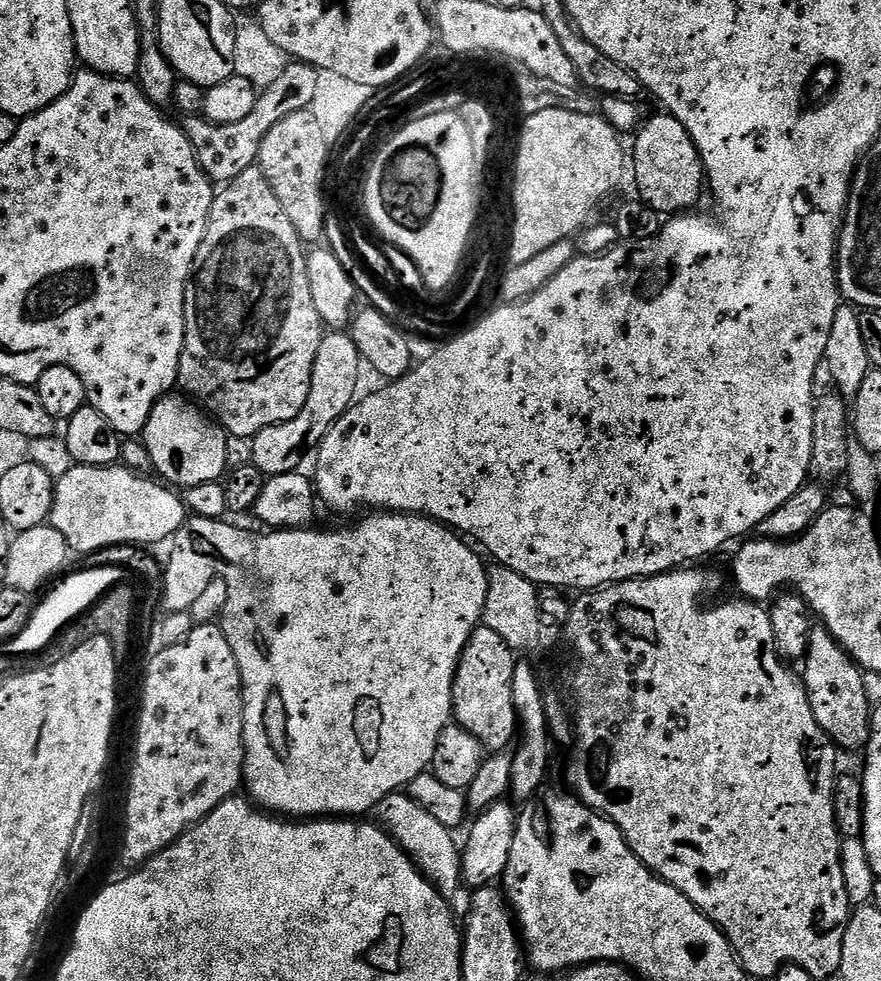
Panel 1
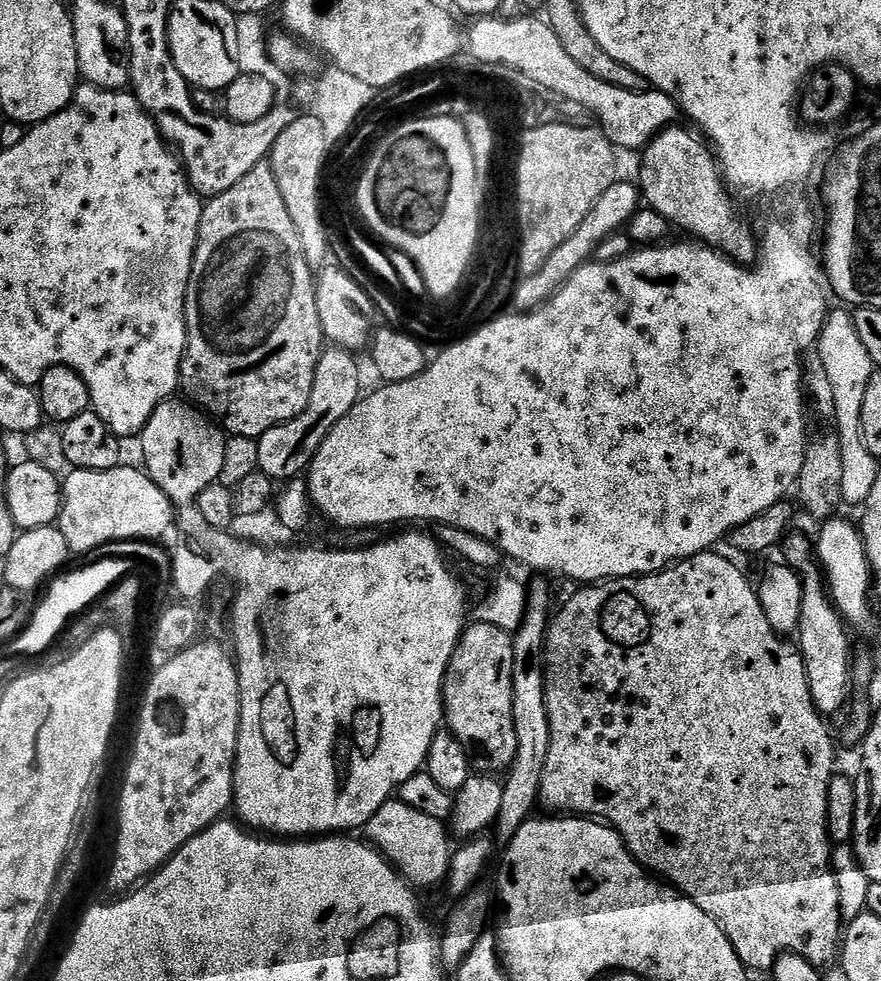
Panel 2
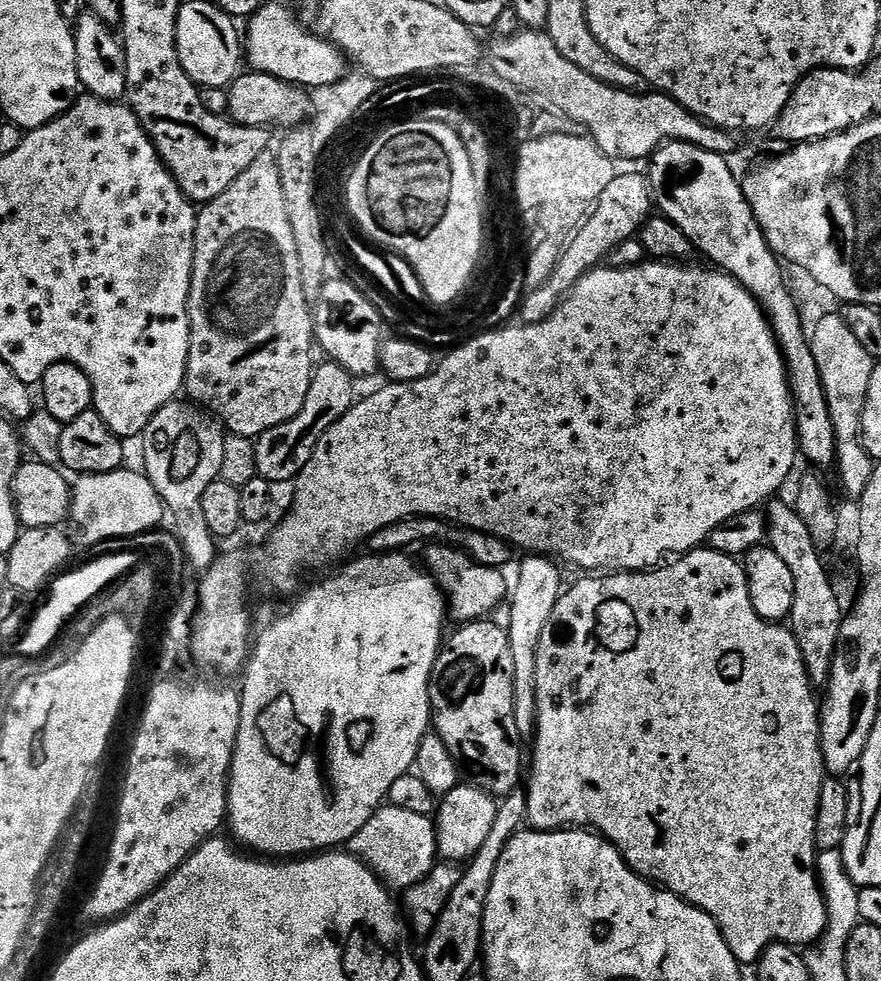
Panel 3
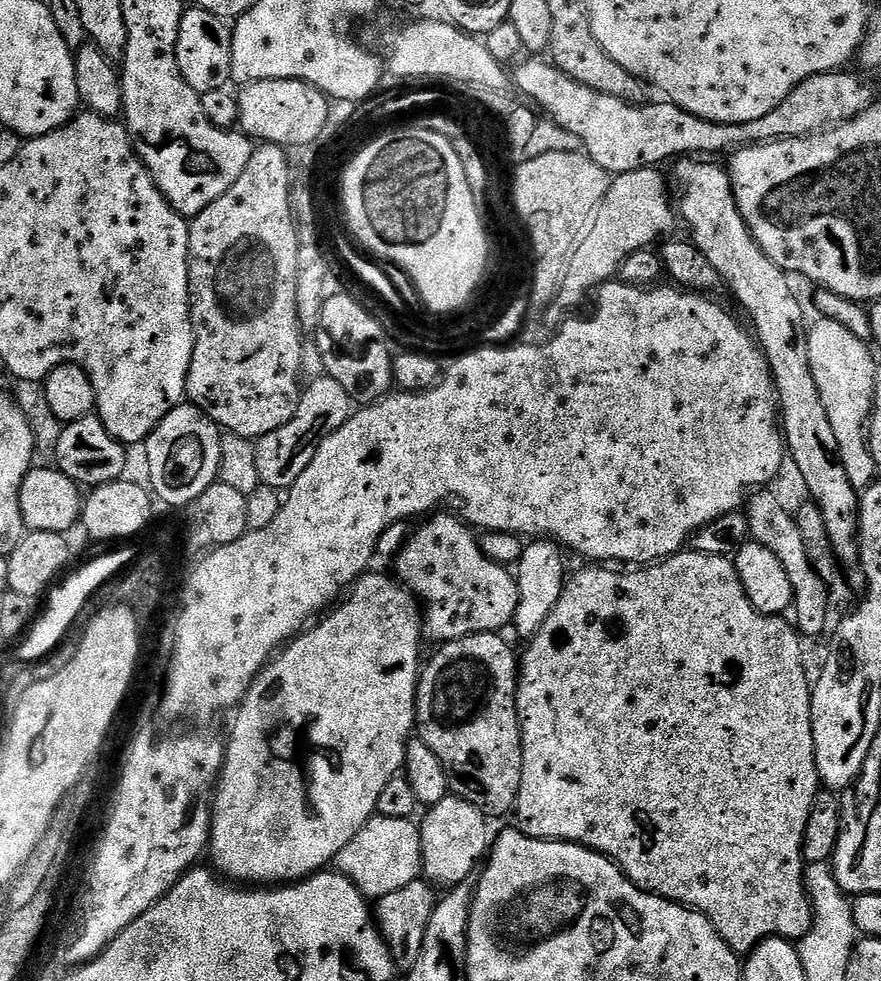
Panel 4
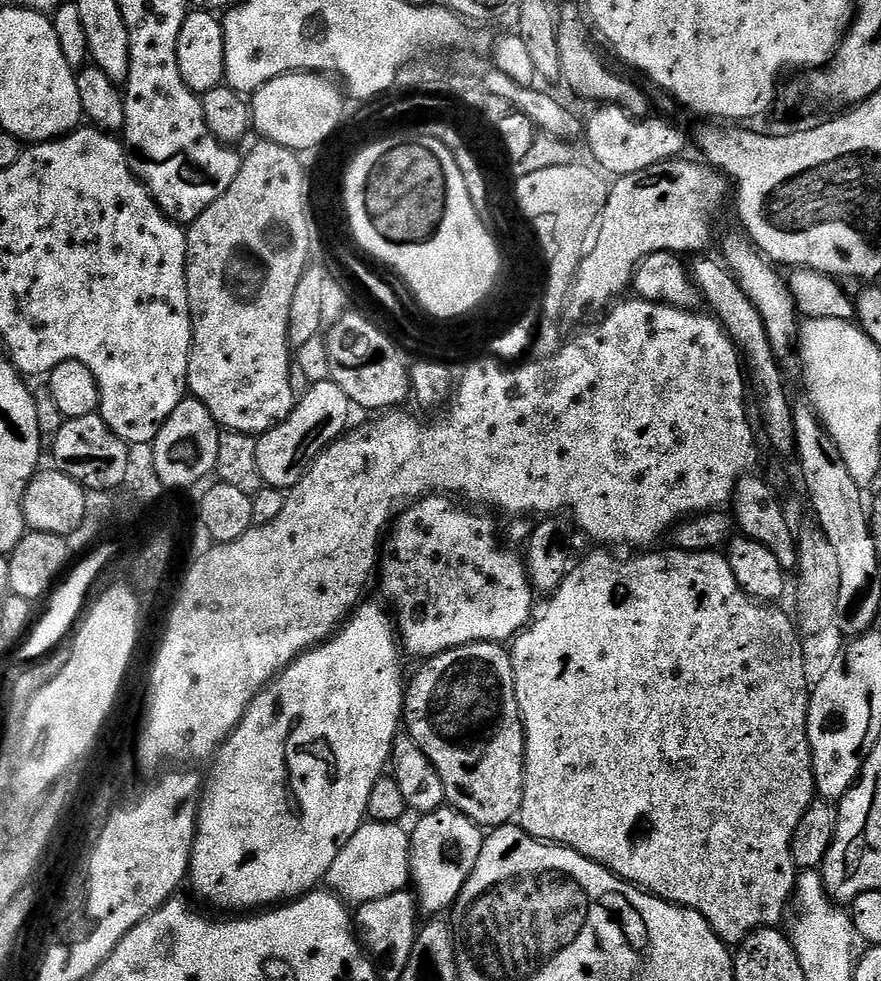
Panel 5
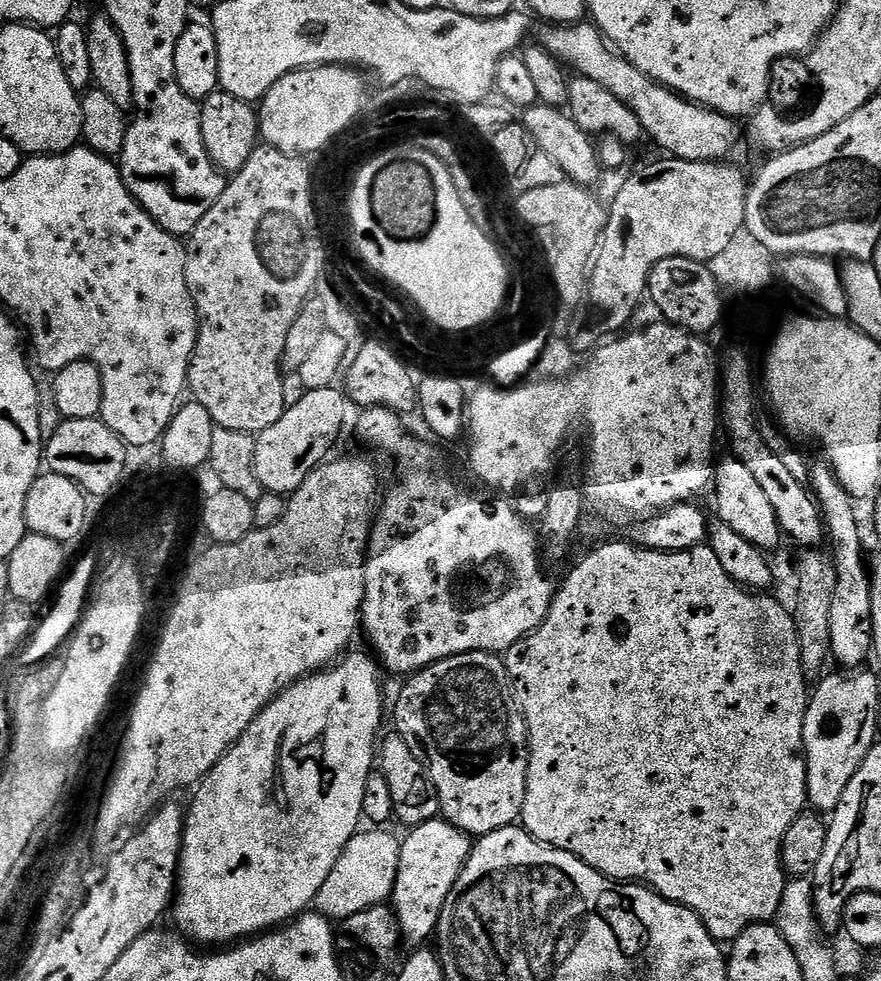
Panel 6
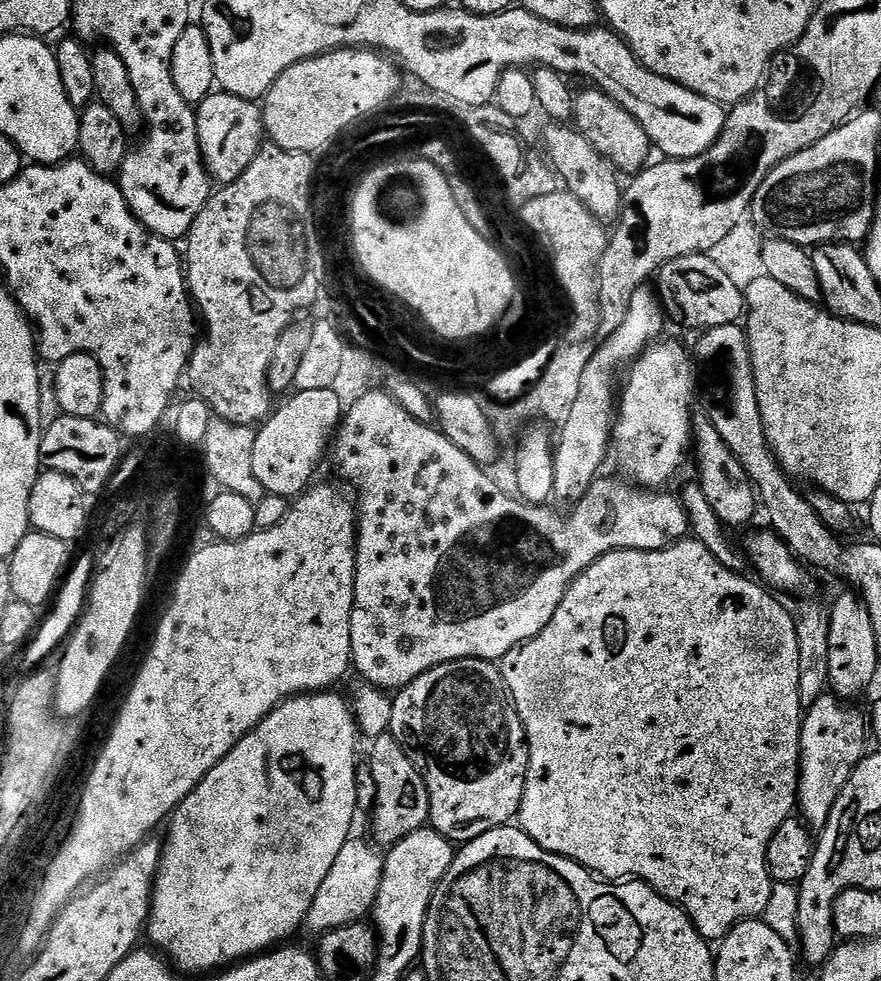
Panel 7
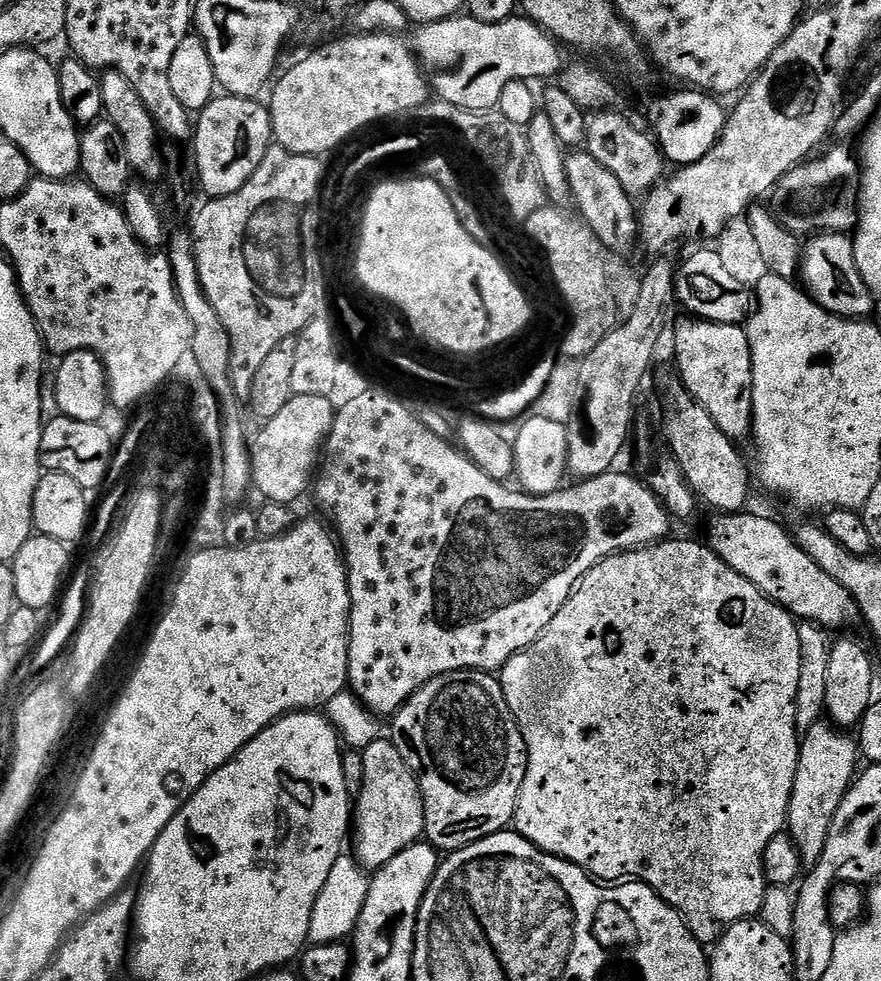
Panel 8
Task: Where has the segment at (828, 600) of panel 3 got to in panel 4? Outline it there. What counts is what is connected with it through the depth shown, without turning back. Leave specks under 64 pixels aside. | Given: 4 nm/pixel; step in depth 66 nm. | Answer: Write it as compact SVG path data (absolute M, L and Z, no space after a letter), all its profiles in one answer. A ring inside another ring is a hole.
M756 490L749 495L746 501L746 515L748 518L748 531L751 539L758 541L766 550L774 550L775 556L786 566L786 574L790 577L790 586L796 591L794 613L796 612L795 627L801 637L820 636L828 628L828 595L830 590L818 578L810 558L806 554L806 541L802 538L802 530L798 530L793 509L787 508L772 490Z

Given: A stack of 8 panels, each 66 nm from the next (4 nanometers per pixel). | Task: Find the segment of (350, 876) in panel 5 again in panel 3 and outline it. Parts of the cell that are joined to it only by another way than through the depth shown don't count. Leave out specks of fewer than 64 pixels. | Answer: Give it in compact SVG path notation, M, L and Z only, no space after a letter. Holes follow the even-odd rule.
M381 806L370 822L366 822L366 826L362 826L362 830L348 841L346 848L392 890L403 890L422 882L422 878L426 878L438 863L433 817L391 806Z

